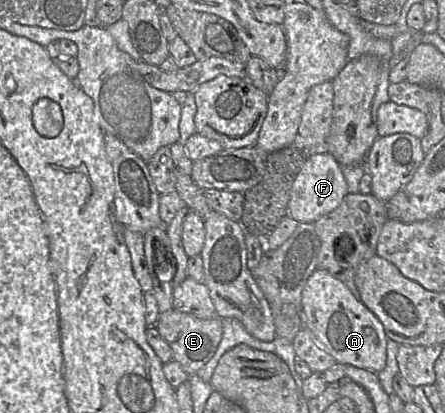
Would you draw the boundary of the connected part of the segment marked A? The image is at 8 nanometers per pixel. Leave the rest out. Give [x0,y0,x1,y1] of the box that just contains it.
[302,268,388,374]

